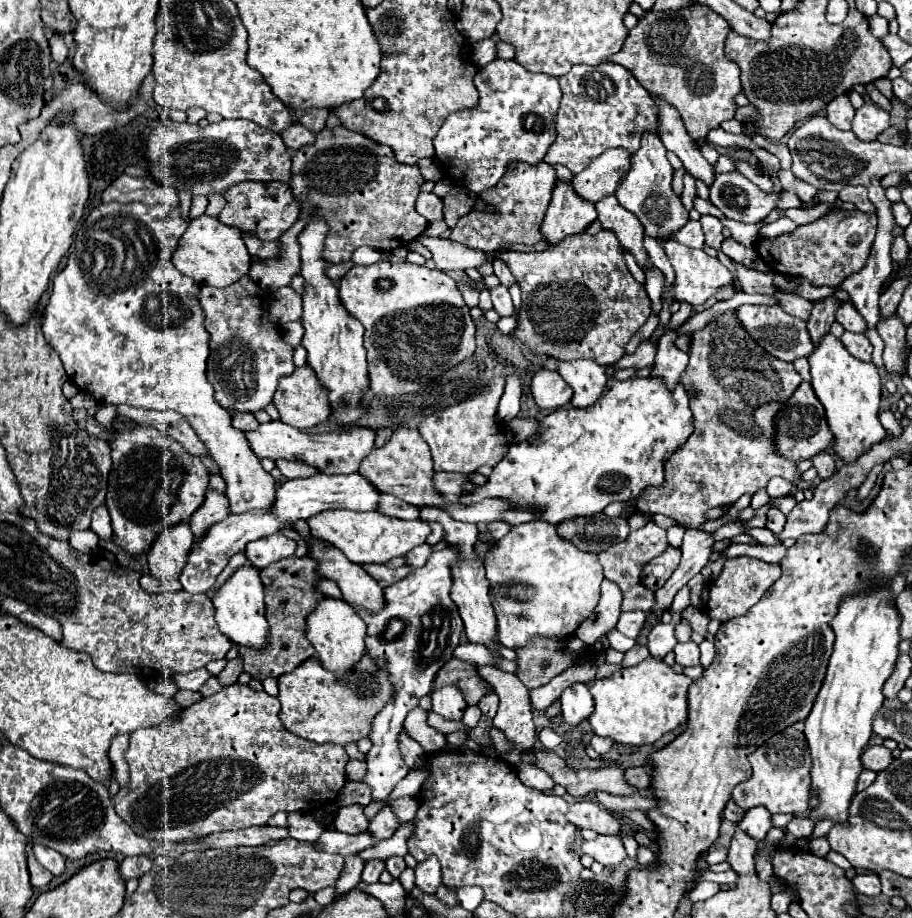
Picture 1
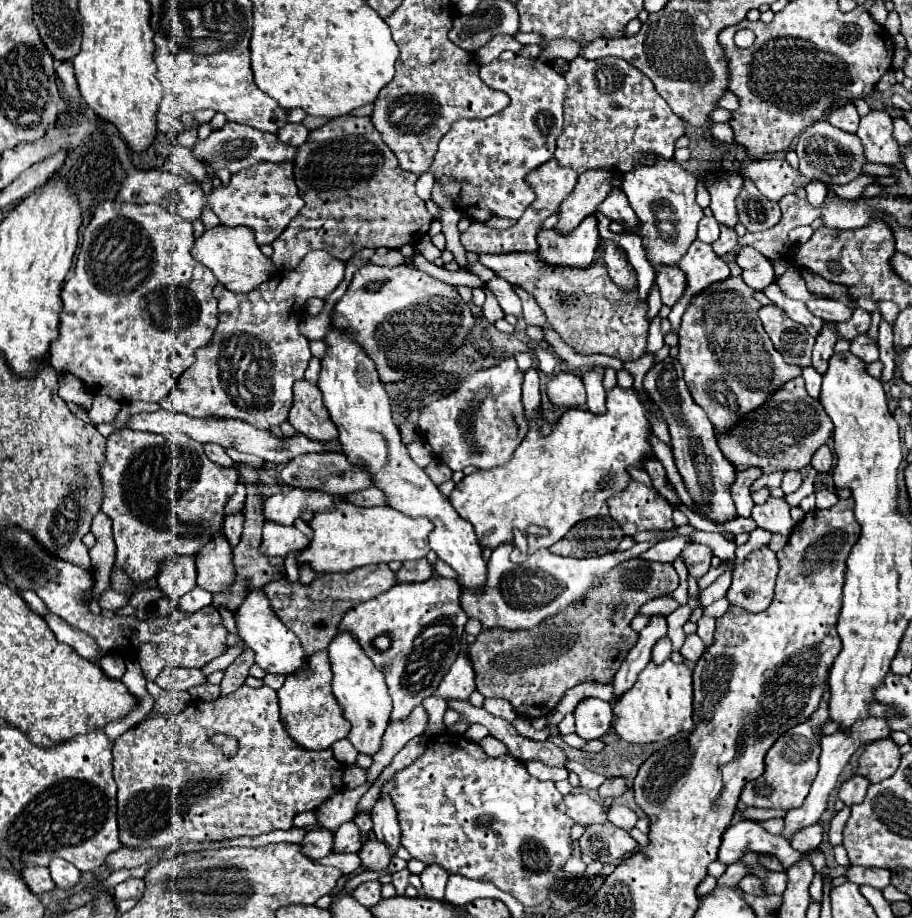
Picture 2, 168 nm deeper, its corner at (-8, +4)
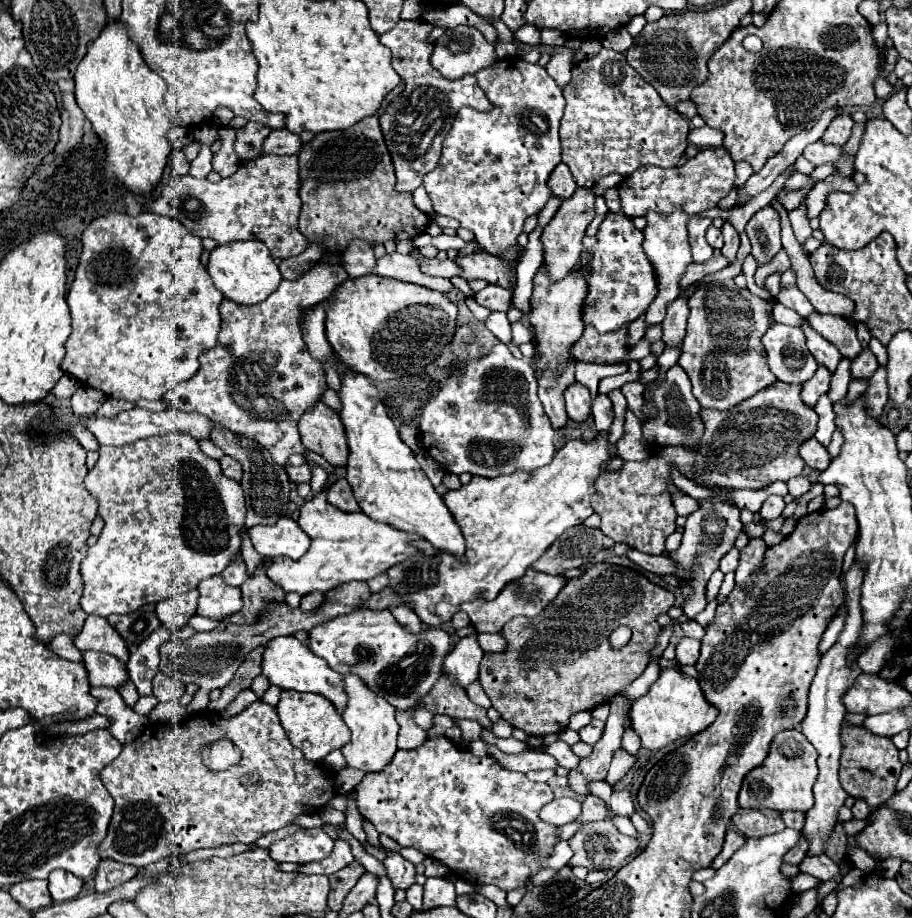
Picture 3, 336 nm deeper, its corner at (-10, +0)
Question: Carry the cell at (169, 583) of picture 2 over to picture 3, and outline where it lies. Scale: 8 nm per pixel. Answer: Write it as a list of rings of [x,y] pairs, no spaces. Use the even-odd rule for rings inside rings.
[[[191,590],[191,592],[157,602],[155,614],[165,628],[169,628],[173,634],[177,634],[183,626],[187,626],[189,618],[195,614],[197,600],[199,600],[199,592]]]

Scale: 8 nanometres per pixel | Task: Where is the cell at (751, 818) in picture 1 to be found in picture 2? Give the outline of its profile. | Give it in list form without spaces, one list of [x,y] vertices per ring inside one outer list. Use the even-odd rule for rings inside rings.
[[[741,820],[731,824],[723,834],[723,844],[719,848],[719,860],[723,864],[735,864],[747,852],[769,852],[777,856],[783,870],[801,858],[797,850],[783,836],[773,836],[759,826],[757,820]]]

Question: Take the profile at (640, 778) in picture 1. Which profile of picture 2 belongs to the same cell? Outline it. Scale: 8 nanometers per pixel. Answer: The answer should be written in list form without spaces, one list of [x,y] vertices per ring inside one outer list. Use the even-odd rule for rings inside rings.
[[[613,778],[613,780],[605,780],[603,784],[601,784],[601,788],[599,788],[599,796],[601,796],[601,800],[605,800],[607,796],[611,796],[611,798],[615,798],[615,796],[621,796],[621,794],[625,794],[629,790],[629,786],[627,786],[627,780],[625,778]]]

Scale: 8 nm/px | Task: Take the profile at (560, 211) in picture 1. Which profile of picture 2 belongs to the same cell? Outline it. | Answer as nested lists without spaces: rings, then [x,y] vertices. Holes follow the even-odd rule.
[[[587,216],[585,222],[581,222],[573,232],[557,232],[555,228],[551,230],[541,230],[537,234],[539,242],[539,258],[545,260],[547,264],[557,264],[557,266],[589,266],[595,258],[595,248],[599,244],[599,232],[597,232],[597,218]]]

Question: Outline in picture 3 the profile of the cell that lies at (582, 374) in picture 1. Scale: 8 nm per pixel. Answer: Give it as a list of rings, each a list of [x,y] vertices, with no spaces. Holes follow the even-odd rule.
[[[599,394],[599,396],[595,396],[595,400],[593,400],[593,408],[591,408],[591,410],[593,410],[593,420],[595,420],[597,430],[599,430],[599,432],[609,430],[613,418],[615,418],[611,400],[609,400],[607,396],[601,396],[601,394]]]

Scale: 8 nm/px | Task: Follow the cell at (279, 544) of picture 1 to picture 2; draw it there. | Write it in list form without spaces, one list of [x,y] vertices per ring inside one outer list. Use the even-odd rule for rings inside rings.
[[[265,522],[261,552],[269,556],[287,556],[291,550],[303,550],[309,540],[295,526],[281,526],[273,522]]]

